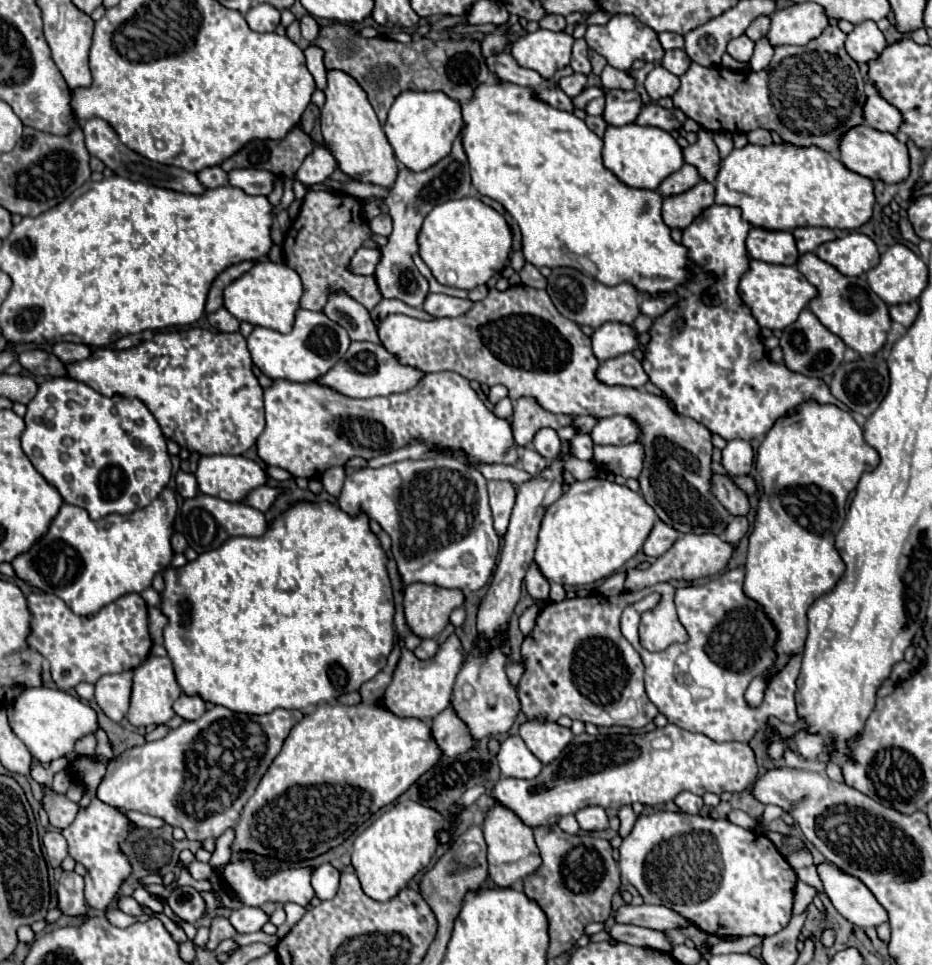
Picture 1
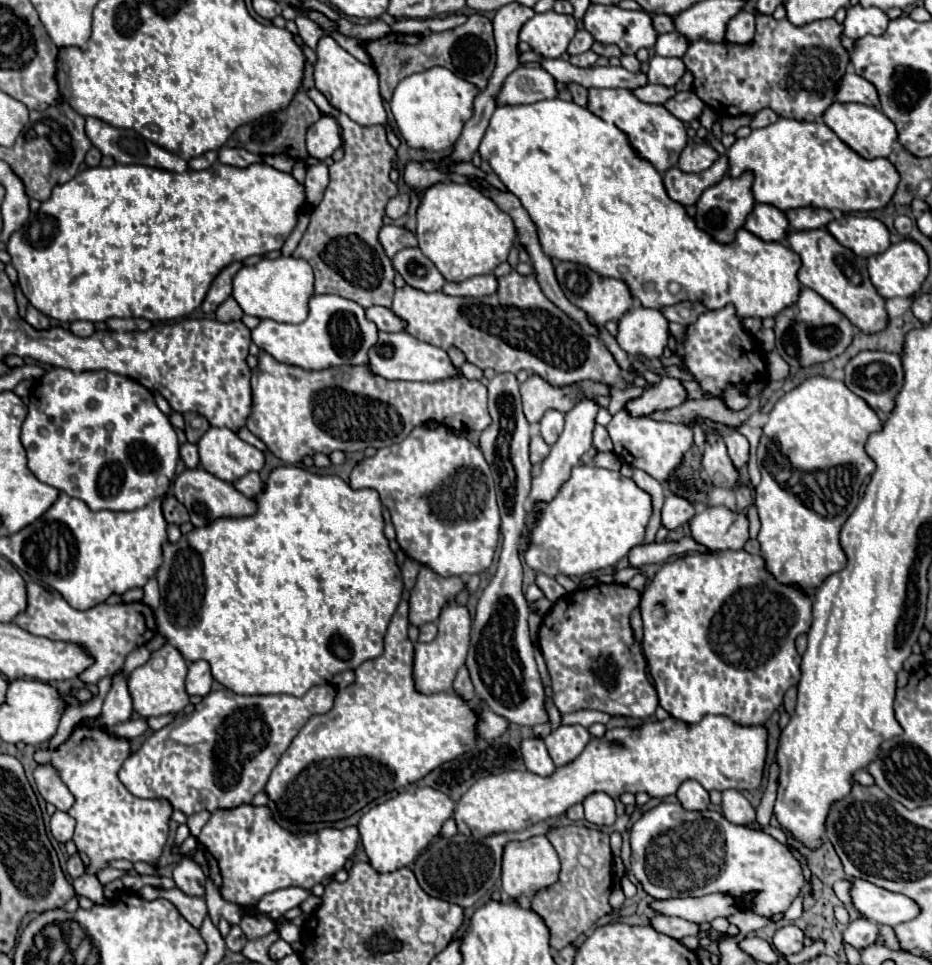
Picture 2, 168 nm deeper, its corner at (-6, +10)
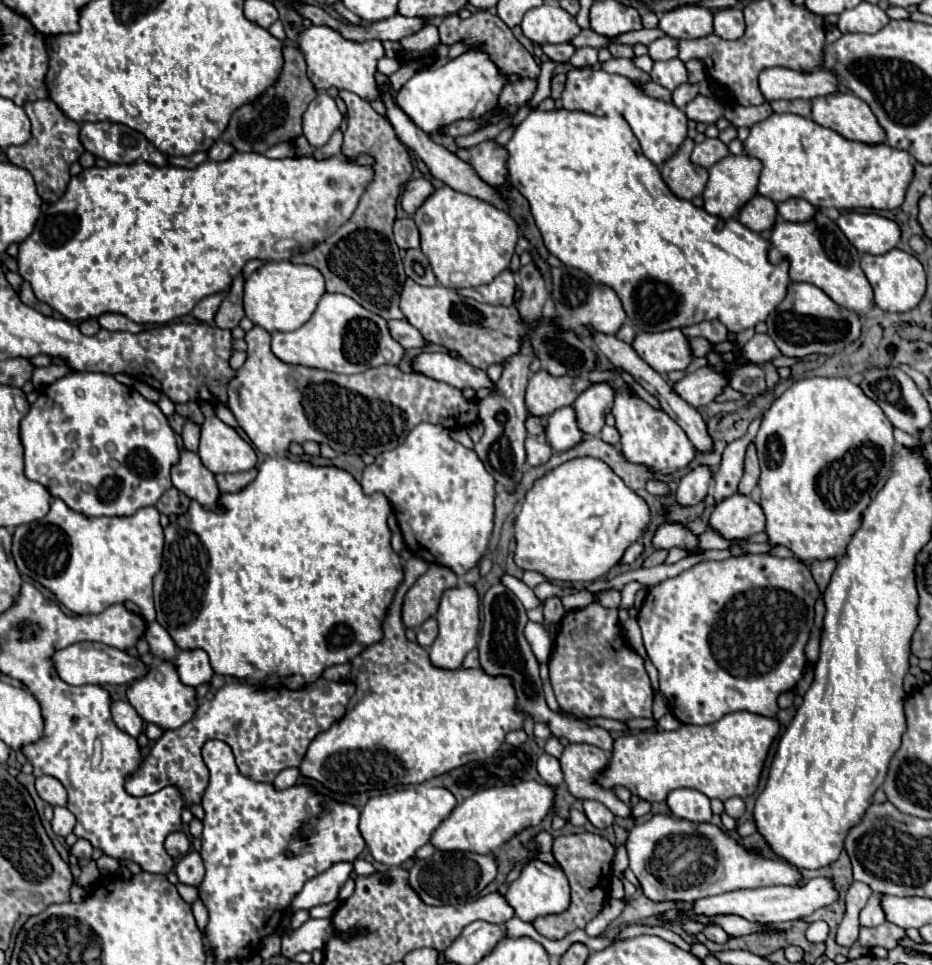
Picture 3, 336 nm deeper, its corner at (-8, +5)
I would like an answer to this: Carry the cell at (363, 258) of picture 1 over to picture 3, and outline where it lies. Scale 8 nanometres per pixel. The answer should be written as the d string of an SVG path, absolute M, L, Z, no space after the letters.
M411 217L397 219L395 227L393 227L393 233L395 233L395 241L401 249L419 247L419 231L417 231L415 221Z

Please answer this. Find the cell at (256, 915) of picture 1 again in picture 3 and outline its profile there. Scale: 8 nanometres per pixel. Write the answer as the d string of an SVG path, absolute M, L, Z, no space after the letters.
M335 863L333 867L329 867L329 871L323 871L321 875L309 879L303 891L293 899L291 909L311 909L315 905L335 901L339 897L341 887L347 883L351 871L353 863Z

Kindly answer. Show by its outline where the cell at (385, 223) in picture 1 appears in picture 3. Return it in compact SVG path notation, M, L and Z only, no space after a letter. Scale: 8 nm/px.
M417 177L417 179L411 179L407 185L405 185L405 191L401 195L401 205L403 209L413 215L421 205L423 201L433 193L433 185L427 177Z

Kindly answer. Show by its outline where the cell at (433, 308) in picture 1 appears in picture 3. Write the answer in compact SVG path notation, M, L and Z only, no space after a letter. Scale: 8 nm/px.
M505 269L503 273L499 273L491 285L479 285L473 289L459 289L461 295L467 295L477 301L491 303L491 305L503 305L503 307L513 305L515 291L517 291L515 273L511 269Z

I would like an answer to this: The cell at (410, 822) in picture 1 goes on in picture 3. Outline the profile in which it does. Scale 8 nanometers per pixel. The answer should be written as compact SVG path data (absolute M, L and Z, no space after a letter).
M426 783L405 788L389 795L377 795L367 801L361 811L361 835L375 861L397 867L411 859L419 847L429 843L433 831L443 819L451 815L457 801L449 789L434 787Z

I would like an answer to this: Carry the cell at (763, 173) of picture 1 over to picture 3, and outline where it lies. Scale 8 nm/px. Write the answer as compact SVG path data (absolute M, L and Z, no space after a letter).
M773 113L769 119L755 123L745 141L745 153L761 159L763 171L757 193L775 203L787 201L791 197L801 197L819 209L827 209L827 207L835 207L839 211L857 209L857 207L897 209L903 203L905 191L913 179L913 159L907 151L897 151L887 143L867 145L861 141L845 139L837 131L821 127L815 121L793 113L785 113L785 115Z

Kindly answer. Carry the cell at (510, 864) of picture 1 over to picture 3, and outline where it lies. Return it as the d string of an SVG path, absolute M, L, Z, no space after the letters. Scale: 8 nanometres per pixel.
M539 859L529 861L529 865L521 871L519 879L511 883L507 891L507 901L515 909L515 915L523 921L535 921L541 915L559 915L569 909L569 879L561 869L555 869Z

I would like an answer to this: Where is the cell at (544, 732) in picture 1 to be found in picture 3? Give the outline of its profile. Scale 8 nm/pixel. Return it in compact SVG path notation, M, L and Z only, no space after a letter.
M569 743L561 755L567 789L577 799L597 799L617 817L631 817L631 805L623 803L613 789L601 787L597 777L605 771L609 757L605 751L585 743Z

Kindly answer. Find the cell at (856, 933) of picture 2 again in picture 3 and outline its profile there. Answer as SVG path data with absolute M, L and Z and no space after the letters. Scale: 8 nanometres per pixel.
M873 893L867 901L867 905L861 909L859 921L863 927L875 927L885 921L885 913L881 911L881 899L883 899L881 893Z

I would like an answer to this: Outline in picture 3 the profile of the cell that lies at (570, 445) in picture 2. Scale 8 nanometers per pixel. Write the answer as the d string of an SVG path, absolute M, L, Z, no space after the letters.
M609 381L593 383L589 389L585 389L573 403L577 411L579 429L585 435L597 435L601 427L605 425L605 415L613 407L615 389Z

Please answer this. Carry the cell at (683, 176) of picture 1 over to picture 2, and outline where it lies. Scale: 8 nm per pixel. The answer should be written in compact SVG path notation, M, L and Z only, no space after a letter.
M689 144L681 152L677 168L683 170L683 172L699 174L699 172L707 170L717 158L719 158L719 154L709 144Z

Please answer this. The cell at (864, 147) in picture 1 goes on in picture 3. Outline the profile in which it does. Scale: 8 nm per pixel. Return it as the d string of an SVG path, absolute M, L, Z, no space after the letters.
M837 91L837 95L823 95L811 99L811 119L829 127L851 141L885 143L885 131L877 123L869 105L853 93Z

